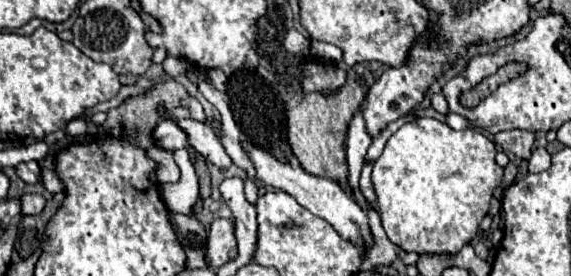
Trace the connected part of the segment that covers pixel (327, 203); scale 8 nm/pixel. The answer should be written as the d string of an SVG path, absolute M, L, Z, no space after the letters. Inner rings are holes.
M243 141L241 143L243 151L247 153L247 157L251 159L253 167L255 167L255 179L265 185L265 187L273 187L277 191L285 191L291 197L297 199L299 205L303 205L305 209L309 209L313 215L329 221L341 237L353 241L353 243L371 243L371 231L369 231L369 221L367 221L367 213L351 199L345 195L345 191L341 189L341 185L333 179L325 179L325 177L317 177L307 173L301 165L291 165L291 163L283 163L279 159L275 159L271 153Z

